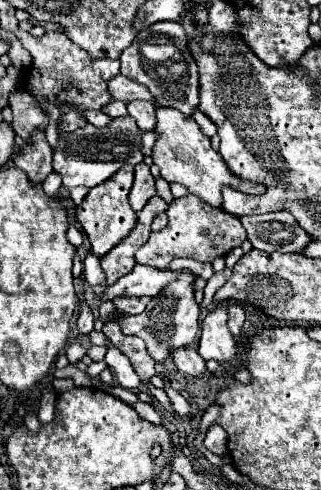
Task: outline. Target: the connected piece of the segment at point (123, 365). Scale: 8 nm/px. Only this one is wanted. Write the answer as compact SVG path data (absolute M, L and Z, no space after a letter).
M119 352L119 356L115 356L115 358L113 358L113 354L109 354L109 358L105 356L105 362L107 362L107 366L113 370L113 374L115 374L119 386L129 388L129 390L137 390L137 388L141 386L141 378L137 376L137 372L133 370L131 362L129 362L121 352Z

